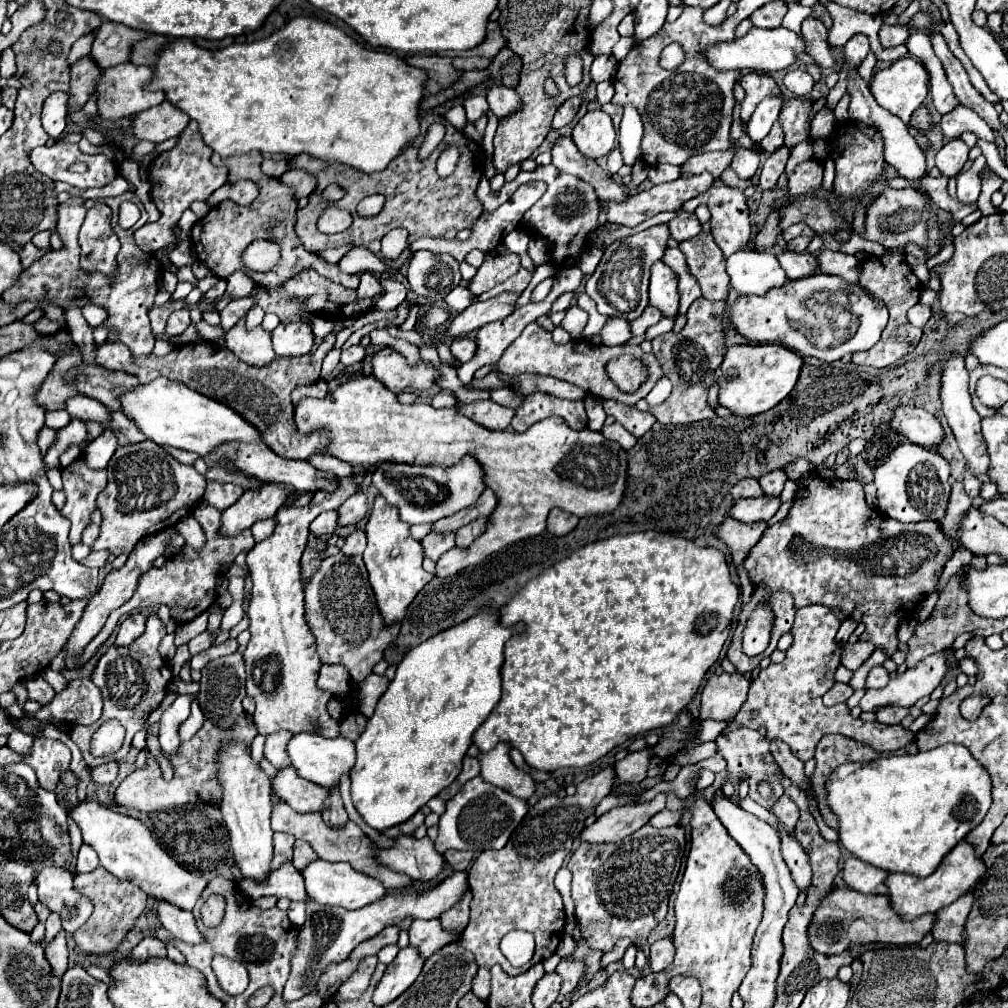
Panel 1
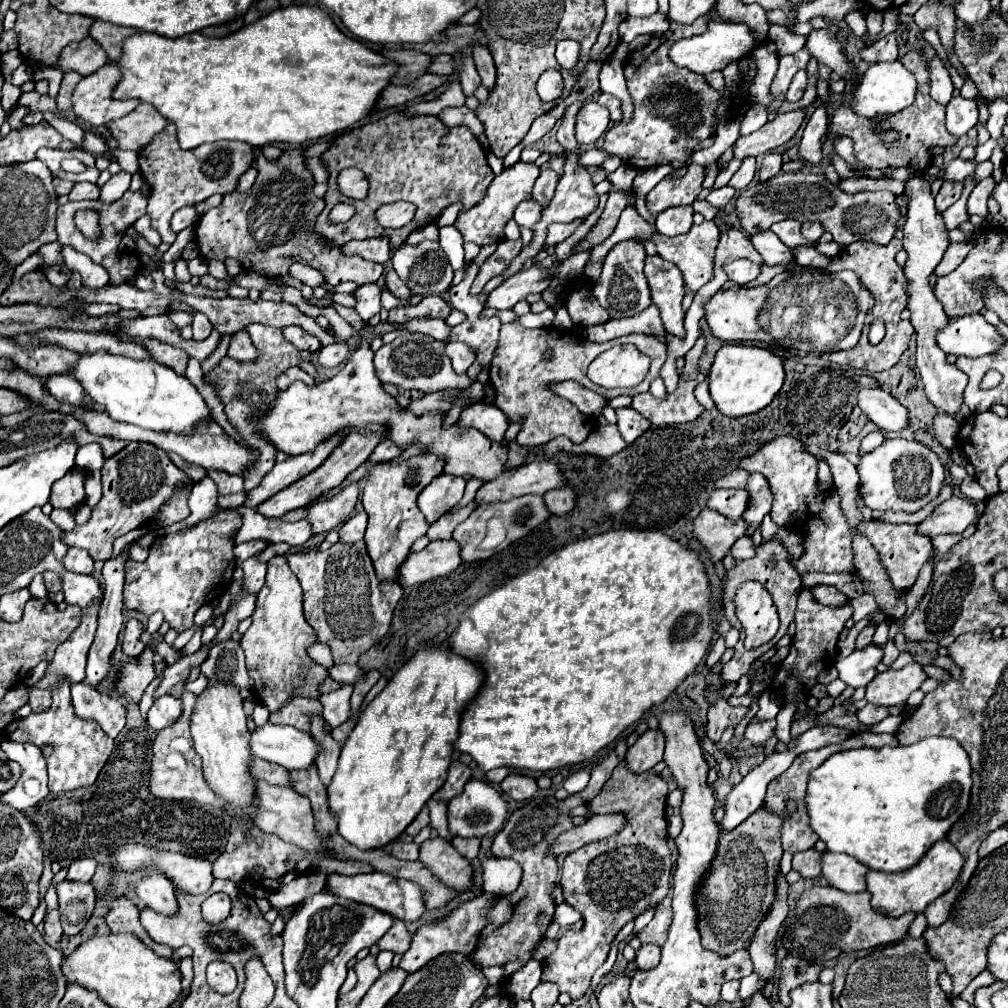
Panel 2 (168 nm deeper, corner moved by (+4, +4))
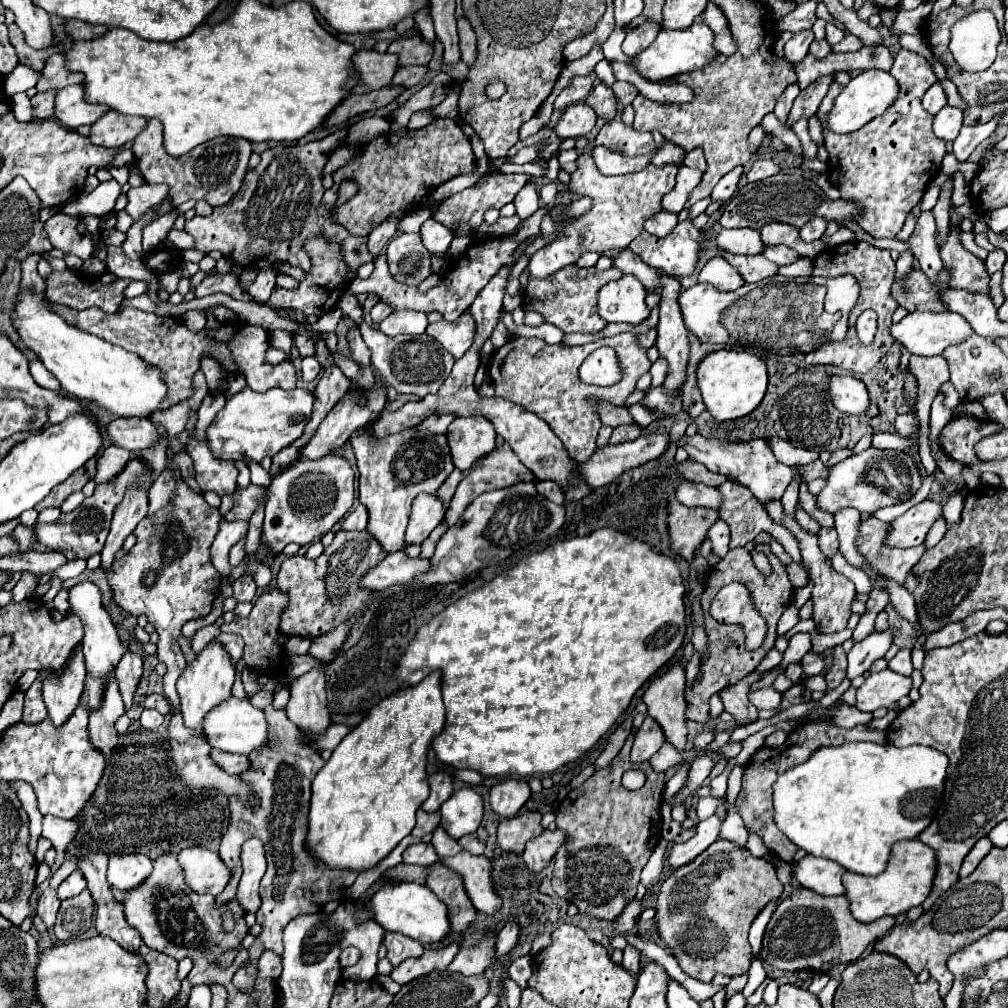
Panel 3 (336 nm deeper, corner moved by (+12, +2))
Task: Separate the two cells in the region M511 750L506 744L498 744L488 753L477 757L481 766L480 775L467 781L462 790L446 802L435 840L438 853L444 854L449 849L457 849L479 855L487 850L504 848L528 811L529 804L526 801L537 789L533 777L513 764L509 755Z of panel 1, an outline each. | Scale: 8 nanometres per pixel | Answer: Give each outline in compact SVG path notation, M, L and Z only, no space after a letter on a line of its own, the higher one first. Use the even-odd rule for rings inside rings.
M498 744L488 753L480 754L477 757L481 766L479 776L510 795L528 801L537 789L537 783L527 771L515 767L509 755L511 750L506 744Z
M474 777L467 781L462 790L446 802L445 812L439 820L439 832L435 840L435 849L438 853L457 849L460 851L472 851L481 854L487 850L499 850L504 848L516 826L528 811L529 804L524 799L518 799L505 789L487 783Z

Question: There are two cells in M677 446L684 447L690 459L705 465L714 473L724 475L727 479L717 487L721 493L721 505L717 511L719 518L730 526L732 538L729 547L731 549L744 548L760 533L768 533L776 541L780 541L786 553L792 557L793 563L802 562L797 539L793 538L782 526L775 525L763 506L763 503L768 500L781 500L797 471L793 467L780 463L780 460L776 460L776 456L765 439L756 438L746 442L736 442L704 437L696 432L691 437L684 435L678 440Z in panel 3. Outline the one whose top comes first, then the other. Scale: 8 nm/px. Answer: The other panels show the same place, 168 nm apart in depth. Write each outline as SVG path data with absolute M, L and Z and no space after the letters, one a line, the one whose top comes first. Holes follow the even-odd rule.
M696 432L691 437L684 435L677 443L686 449L690 459L705 465L708 470L724 475L729 481L746 487L752 495L757 496L761 503L768 500L781 500L786 488L793 481L797 471L776 460L772 449L765 439L749 439L746 442L727 441L720 438L704 437Z
M729 480L724 481L717 489L721 493L721 505L717 509L718 516L730 526L732 538L729 547L731 549L744 548L749 541L754 540L760 533L768 533L776 541L780 541L784 549L786 549L786 553L792 557L793 563L799 564L802 562L797 539L793 538L785 528L777 526L771 521L768 512L765 512L763 503L761 503L757 496L752 495L751 491L746 487Z

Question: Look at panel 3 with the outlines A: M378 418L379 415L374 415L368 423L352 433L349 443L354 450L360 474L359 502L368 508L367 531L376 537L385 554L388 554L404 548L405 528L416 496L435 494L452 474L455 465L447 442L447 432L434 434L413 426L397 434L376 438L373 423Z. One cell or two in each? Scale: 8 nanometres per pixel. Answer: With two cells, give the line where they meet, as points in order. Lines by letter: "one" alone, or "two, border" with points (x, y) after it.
A: one

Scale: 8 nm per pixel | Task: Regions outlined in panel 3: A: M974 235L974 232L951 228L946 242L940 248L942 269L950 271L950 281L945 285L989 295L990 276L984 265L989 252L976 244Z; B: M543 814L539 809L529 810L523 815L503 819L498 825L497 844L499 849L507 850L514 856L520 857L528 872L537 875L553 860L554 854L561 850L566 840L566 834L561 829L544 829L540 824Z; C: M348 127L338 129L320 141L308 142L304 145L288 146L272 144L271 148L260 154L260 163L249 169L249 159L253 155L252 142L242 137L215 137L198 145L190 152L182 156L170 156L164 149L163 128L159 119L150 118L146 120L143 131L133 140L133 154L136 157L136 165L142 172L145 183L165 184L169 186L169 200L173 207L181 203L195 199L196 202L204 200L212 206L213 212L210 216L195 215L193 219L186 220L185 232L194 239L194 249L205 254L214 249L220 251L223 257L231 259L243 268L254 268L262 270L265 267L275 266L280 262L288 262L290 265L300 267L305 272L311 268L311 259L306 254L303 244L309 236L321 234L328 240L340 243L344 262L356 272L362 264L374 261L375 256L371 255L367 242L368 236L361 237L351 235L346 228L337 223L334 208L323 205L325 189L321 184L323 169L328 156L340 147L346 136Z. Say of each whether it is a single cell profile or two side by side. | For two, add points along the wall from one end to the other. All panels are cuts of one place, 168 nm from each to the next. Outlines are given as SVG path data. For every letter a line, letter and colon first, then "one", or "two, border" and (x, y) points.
A: two, border (959, 229), (958, 237), (961, 244), (969, 252), (984, 261)
B: two, border (545, 829), (524, 845), (522, 854), (519, 856)
C: two, border (249, 169), (235, 195), (223, 205), (213, 208)

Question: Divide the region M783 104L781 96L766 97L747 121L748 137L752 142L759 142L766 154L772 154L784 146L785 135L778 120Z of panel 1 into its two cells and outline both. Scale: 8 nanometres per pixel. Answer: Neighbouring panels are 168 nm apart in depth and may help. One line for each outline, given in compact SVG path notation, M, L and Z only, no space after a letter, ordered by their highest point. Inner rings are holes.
M772 95L757 105L750 121L747 121L746 133L752 142L760 142L766 137L772 125L778 120L783 104L784 100L781 96Z
M779 120L775 121L775 124L772 125L769 133L766 134L766 137L762 139L759 143L763 147L763 150L766 151L766 154L772 154L780 147L784 146L785 135L780 124Z

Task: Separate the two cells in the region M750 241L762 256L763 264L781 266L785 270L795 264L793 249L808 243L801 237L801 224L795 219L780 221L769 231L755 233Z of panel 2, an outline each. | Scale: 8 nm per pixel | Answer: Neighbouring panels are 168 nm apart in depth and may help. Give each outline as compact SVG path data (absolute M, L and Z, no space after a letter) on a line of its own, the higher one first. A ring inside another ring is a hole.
M786 219L780 221L770 227L770 230L777 235L777 237L790 247L792 250L795 247L806 245L808 242L801 237L801 224L795 219Z
M771 230L751 235L750 241L756 252L762 256L763 264L781 266L785 270L792 268L795 264L793 250L784 245Z

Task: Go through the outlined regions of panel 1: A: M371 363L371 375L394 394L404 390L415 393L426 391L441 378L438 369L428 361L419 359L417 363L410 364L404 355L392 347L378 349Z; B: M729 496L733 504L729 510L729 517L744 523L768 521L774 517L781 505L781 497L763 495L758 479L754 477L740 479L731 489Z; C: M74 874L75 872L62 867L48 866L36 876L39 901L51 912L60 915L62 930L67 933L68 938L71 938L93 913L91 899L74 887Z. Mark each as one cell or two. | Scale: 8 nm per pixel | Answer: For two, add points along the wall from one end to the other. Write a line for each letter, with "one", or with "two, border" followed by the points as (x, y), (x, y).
A: one
B: two, border (762, 494), (753, 497), (741, 496), (733, 500)
C: one

